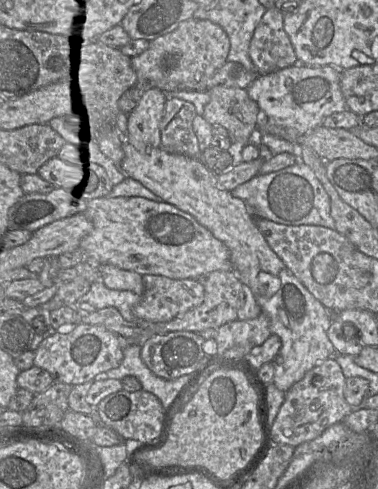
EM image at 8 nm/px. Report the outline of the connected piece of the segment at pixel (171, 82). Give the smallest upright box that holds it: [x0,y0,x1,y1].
[131,19,229,90]

